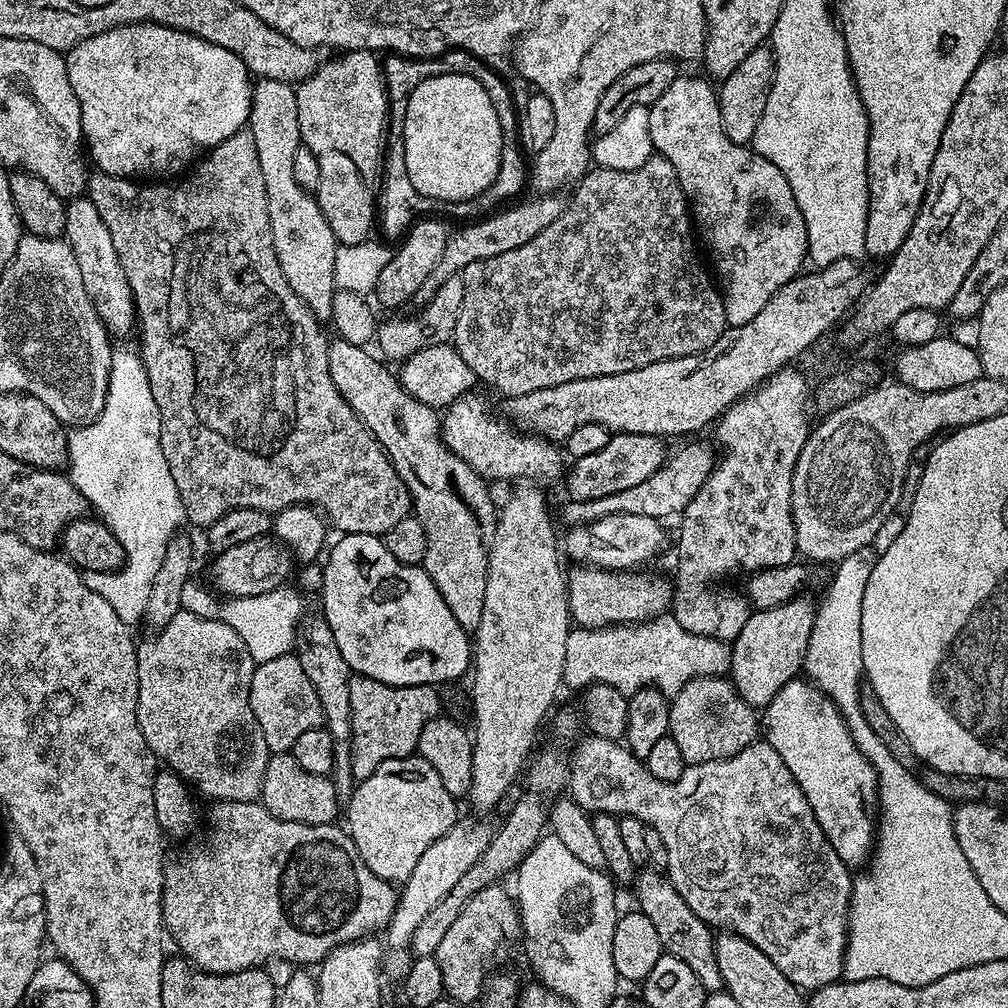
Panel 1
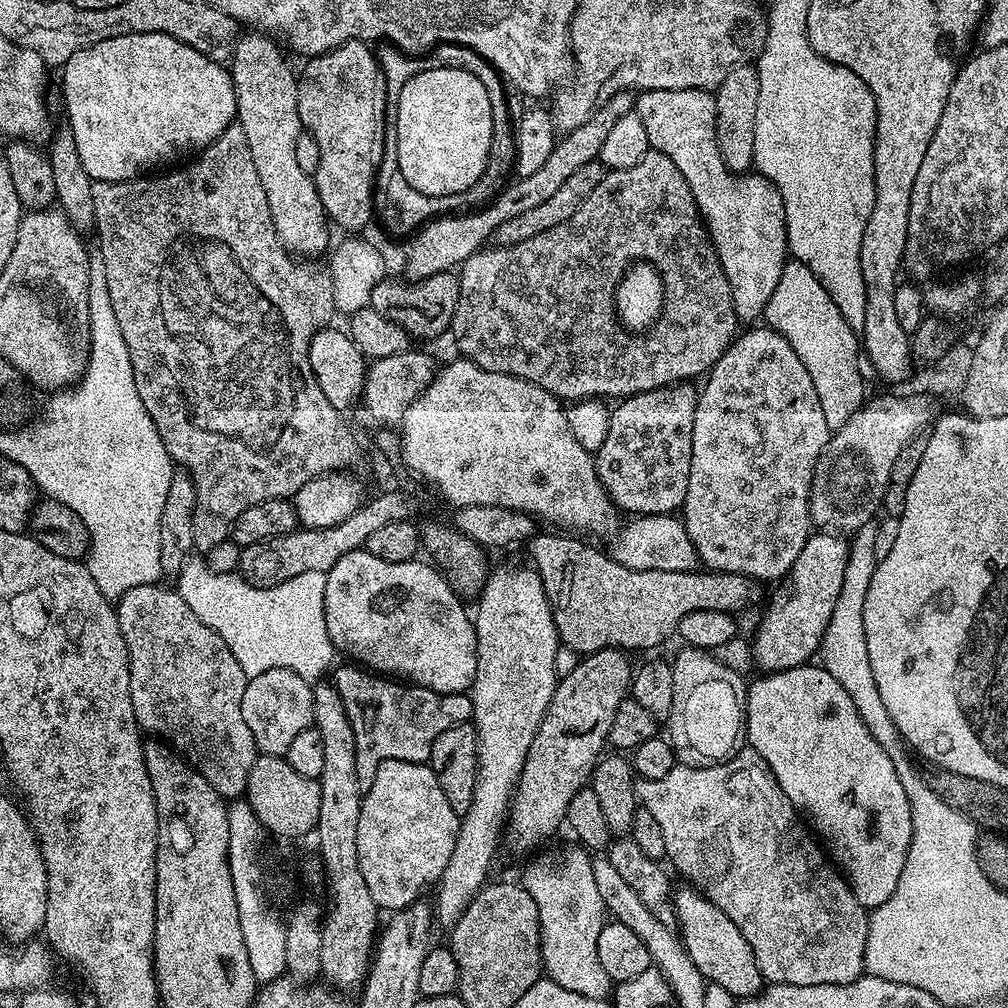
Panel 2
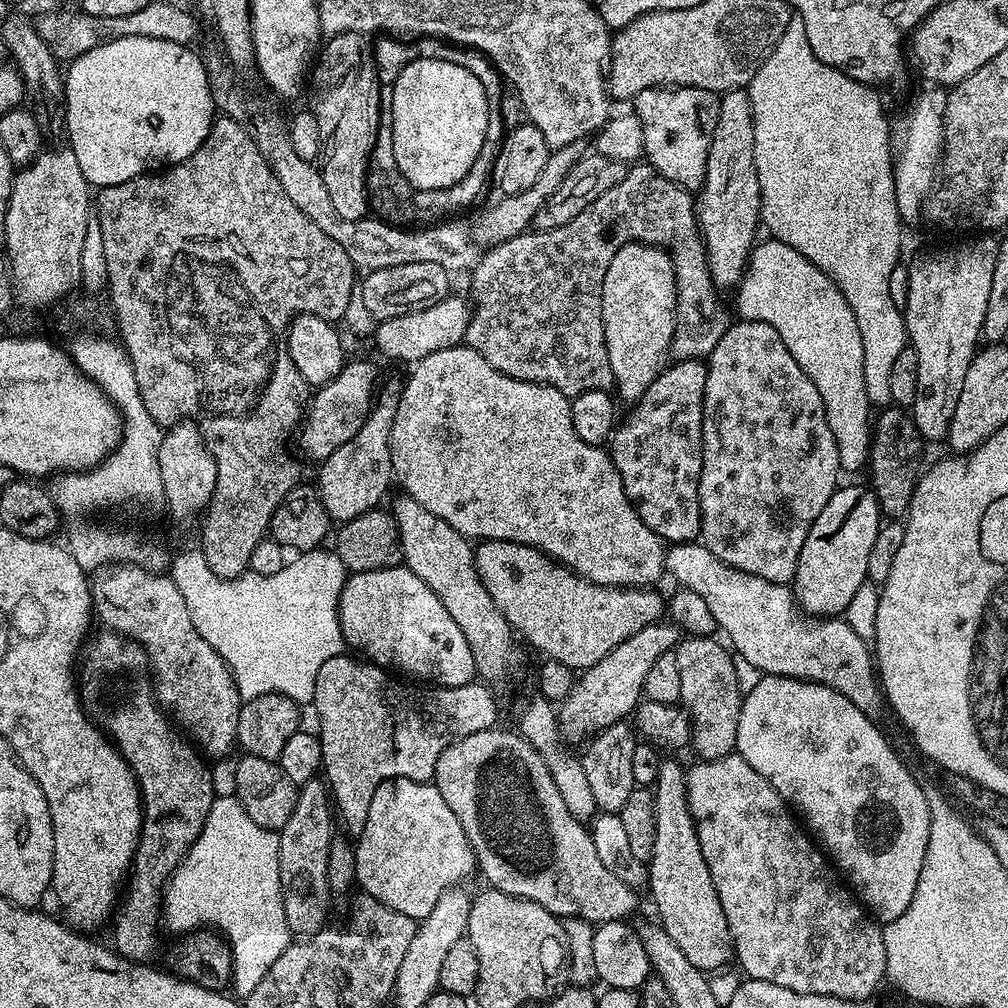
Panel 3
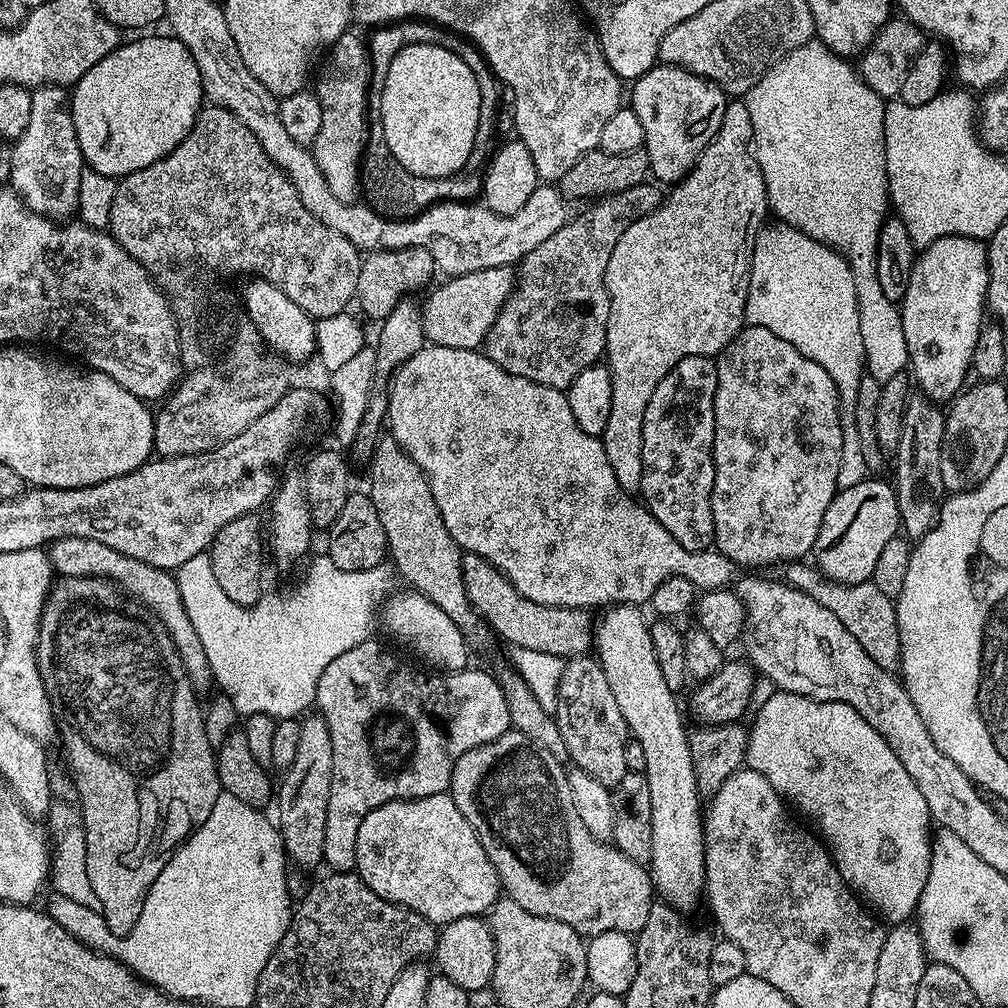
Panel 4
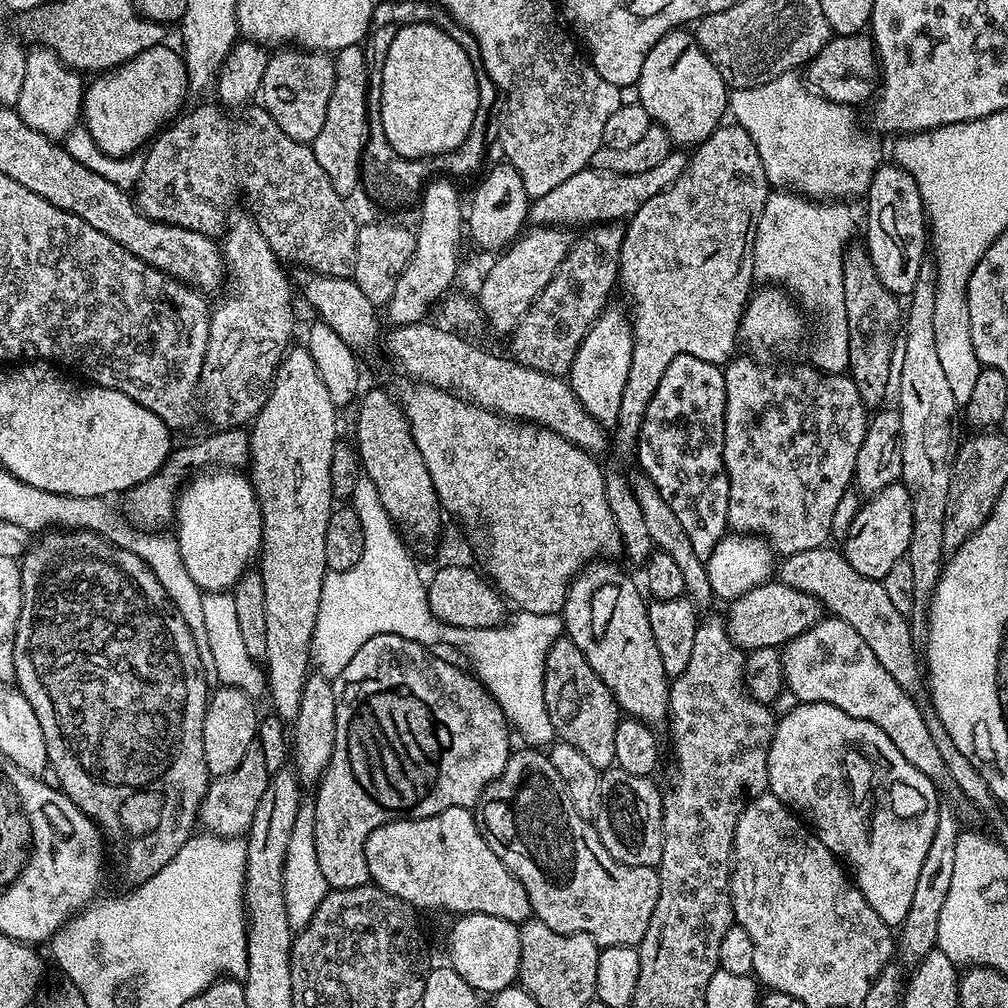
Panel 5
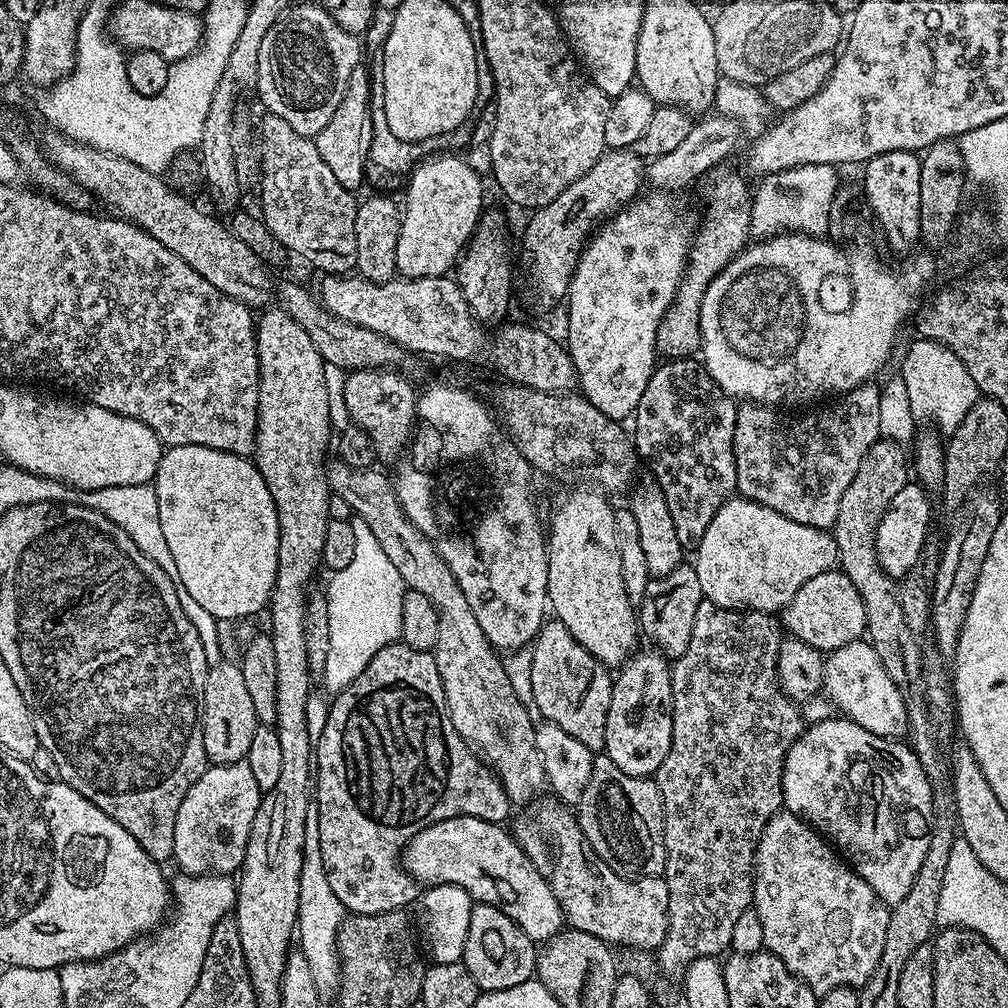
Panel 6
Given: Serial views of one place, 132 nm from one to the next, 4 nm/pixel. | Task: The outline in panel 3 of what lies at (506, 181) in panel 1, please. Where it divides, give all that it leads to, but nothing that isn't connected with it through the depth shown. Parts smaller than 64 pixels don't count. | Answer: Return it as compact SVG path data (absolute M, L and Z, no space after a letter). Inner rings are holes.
M384 34L377 40L380 41L375 41L374 55L376 58L376 73L381 85L391 86L398 78L398 74L410 62L421 60L422 58L434 58L442 62L454 62L454 66L462 66L466 70L470 70L470 74L474 74L474 78L478 78L478 82L482 82L482 86L486 90L488 121L486 122L486 138L482 142L482 150L478 150L478 158L474 158L474 166L470 166L470 170L463 178L458 178L458 182L454 182L454 186L443 188L442 190L422 190L417 188L411 193L413 196L408 200L410 186L394 162L391 127L381 127L376 136L376 145L370 157L371 167L368 169L368 177L366 178L369 209L379 219L389 222L404 222L414 219L415 216L420 219L417 220L420 222L443 221L447 217L444 216L447 212L460 212L463 208L470 207L483 194L484 187L489 187L492 179L492 167L498 158L498 150L502 146L506 135L504 112L500 109L500 99L504 96L505 85L502 83L502 77L497 72L495 64L483 52L477 52L474 48L457 46L434 36L397 38L392 34Z

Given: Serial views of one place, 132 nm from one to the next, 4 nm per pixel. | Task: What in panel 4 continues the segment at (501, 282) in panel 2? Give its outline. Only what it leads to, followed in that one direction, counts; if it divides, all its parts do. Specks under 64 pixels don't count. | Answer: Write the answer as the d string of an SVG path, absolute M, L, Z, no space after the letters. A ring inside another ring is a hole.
M645 182L630 186L630 190L615 192L597 199L581 216L573 215L562 230L550 234L542 246L530 250L518 265L518 283L512 295L502 306L494 326L488 331L486 355L502 370L515 376L530 378L551 388L566 390L589 366L605 355L606 326L610 318L610 298L606 290L606 266L610 254L614 254L614 242L626 234L626 230L640 216L646 216L657 208L662 192L655 183Z

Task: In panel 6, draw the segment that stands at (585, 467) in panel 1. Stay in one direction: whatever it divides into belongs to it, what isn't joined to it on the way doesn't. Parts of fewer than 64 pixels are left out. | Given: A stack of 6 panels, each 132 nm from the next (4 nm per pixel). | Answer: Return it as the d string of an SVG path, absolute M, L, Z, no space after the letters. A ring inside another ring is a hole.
M672 358L661 363L653 371L646 391L642 394L642 402L638 402L636 407L636 454L643 463L644 460L648 463L649 470L656 475L653 476L654 482L662 490L664 501L670 510L670 518L674 518L674 534L681 549L698 548L714 514L736 492L734 426L737 407L737 401L716 385L703 363L692 358Z

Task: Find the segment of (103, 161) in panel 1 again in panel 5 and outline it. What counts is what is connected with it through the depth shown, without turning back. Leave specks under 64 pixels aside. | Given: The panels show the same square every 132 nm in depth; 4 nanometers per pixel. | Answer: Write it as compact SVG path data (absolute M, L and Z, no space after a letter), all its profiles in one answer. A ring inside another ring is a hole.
M163 43L150 50L142 50L142 54L130 58L126 63L99 73L93 79L96 81L93 84L91 81L85 87L82 124L88 129L90 138L94 138L98 150L111 156L130 156L139 153L185 107L184 94L188 94L190 89L184 57L177 49L175 52L168 47L167 43Z

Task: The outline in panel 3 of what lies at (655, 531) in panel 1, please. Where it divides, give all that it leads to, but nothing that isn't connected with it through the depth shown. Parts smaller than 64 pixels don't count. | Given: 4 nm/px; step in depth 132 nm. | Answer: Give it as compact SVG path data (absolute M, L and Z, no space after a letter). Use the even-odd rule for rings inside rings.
M703 542L671 545L666 552L666 572L669 577L672 575L677 580L680 588L689 588L702 598L702 602L706 602L717 629L728 635L727 643L734 649L735 655L746 658L753 666L758 666L761 674L825 684L838 690L838 694L846 694L846 698L850 698L850 702L854 702L854 706L858 706L858 710L862 710L867 716L879 717L880 707L883 709L886 701L878 683L874 656L870 651L869 641L858 638L847 620L805 615L796 603L789 585L776 584L772 580L757 576L755 572L743 572L730 566L714 555Z

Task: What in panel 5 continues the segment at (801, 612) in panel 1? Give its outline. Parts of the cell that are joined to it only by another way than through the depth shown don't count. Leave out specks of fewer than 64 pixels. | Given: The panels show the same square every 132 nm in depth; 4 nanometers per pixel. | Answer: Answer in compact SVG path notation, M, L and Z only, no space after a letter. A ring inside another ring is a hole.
M897 482L878 490L861 503L854 522L850 522L848 535L842 541L846 562L866 574L871 580L884 581L894 562L905 559L910 546L910 530L914 530L914 514L910 506L910 494L903 482Z

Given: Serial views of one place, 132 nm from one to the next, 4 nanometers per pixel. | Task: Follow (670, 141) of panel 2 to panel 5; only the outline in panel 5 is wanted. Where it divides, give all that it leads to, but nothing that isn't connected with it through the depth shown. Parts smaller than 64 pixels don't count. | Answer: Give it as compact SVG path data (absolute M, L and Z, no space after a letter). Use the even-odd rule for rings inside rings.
M688 30L667 32L646 54L640 80L634 86L638 103L653 122L663 126L673 145L701 144L715 128L720 127L729 111L730 89L722 74L700 48L695 35Z

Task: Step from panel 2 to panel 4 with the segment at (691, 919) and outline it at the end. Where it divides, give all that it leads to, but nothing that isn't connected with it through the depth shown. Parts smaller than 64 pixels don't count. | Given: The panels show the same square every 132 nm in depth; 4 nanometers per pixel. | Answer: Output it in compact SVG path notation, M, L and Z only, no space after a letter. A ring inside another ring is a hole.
M614 604L601 620L594 624L594 652L606 674L606 682L610 682L610 690L618 702L618 710L622 710L622 718L626 722L631 739L642 746L646 754L644 777L650 782L650 806L654 809L654 846L650 861L650 875L653 889L663 903L679 912L692 914L706 896L704 883L704 817L700 799L702 793L700 782L694 774L694 762L690 754L688 741L689 729L684 728L684 720L680 717L680 708L676 705L677 693L666 686L666 678L662 678L662 670L658 667L658 657L654 654L652 629L649 621L635 604Z

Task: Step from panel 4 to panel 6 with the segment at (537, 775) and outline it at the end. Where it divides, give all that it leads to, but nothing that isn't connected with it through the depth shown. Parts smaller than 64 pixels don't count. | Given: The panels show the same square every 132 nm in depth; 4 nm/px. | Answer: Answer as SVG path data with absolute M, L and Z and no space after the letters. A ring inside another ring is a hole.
M555 798L537 799L523 809L524 817L514 827L516 844L534 862L538 874L546 878L550 890L554 890L554 898L558 898L560 909L566 917L569 929L594 934L594 938L604 941L609 946L621 944L624 948L637 948L640 952L651 953L659 950L666 938L668 929L668 907L670 906L670 890L666 890L663 876L644 876L640 880L628 880L624 876L614 874L598 854L592 852L591 846L584 840L579 819L571 807L565 806Z

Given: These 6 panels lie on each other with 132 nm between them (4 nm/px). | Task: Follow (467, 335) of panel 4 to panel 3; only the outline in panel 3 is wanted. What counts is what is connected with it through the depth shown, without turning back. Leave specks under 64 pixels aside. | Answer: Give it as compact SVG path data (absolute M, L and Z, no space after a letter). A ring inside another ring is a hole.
M449 294L443 300L434 302L425 308L414 310L410 314L398 314L394 318L379 321L374 328L376 348L392 360L415 362L434 354L434 350L446 350L464 344L466 326L472 317L473 307L467 299Z

